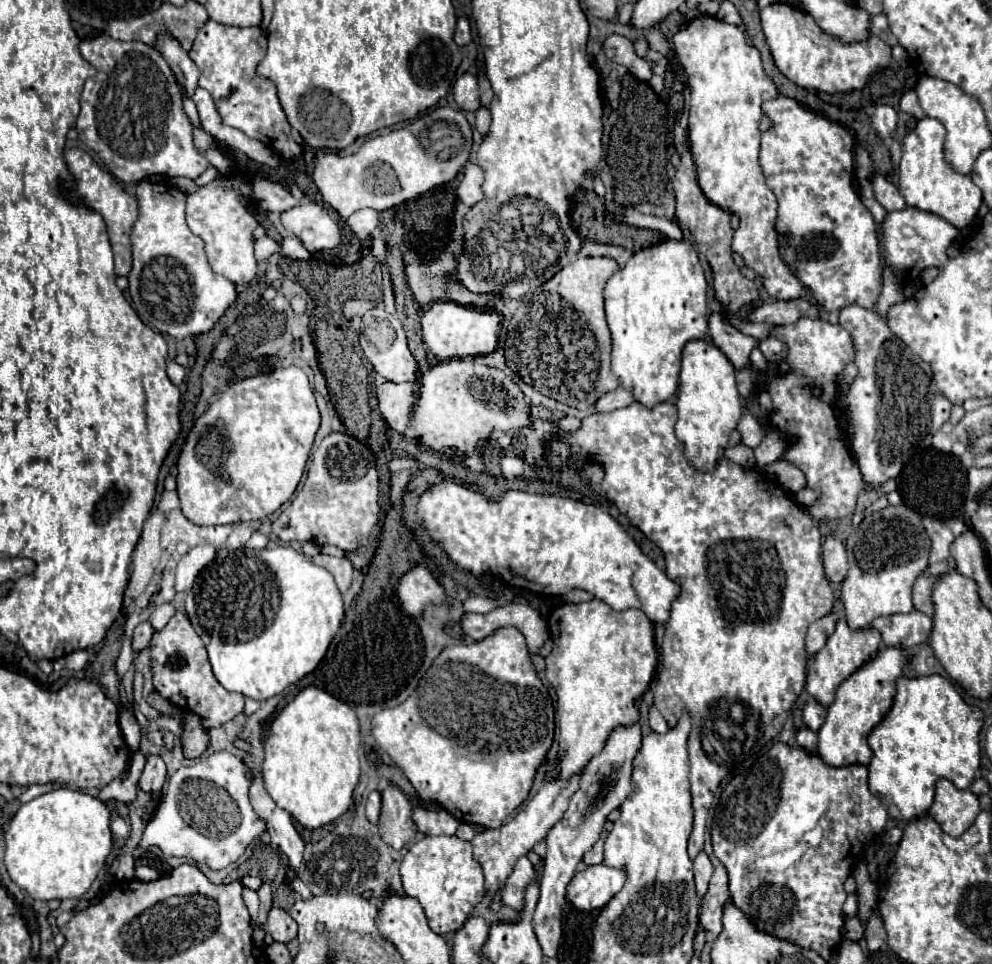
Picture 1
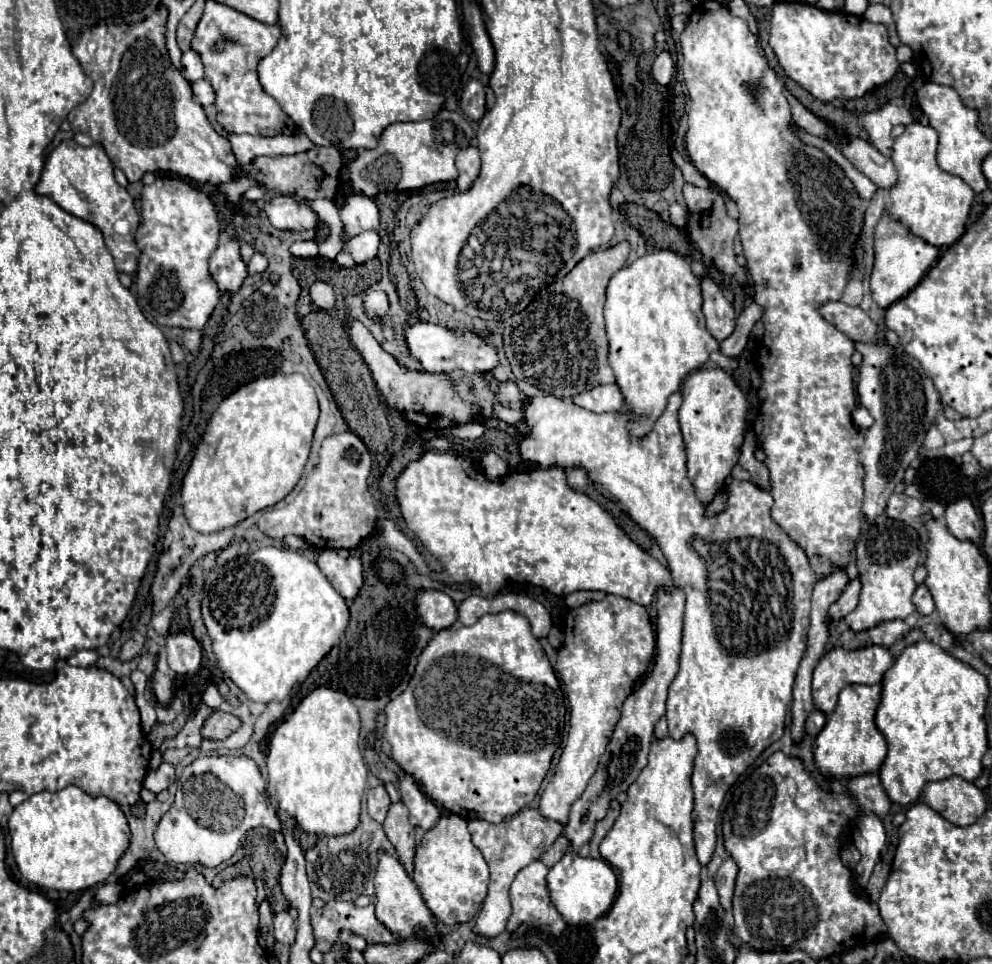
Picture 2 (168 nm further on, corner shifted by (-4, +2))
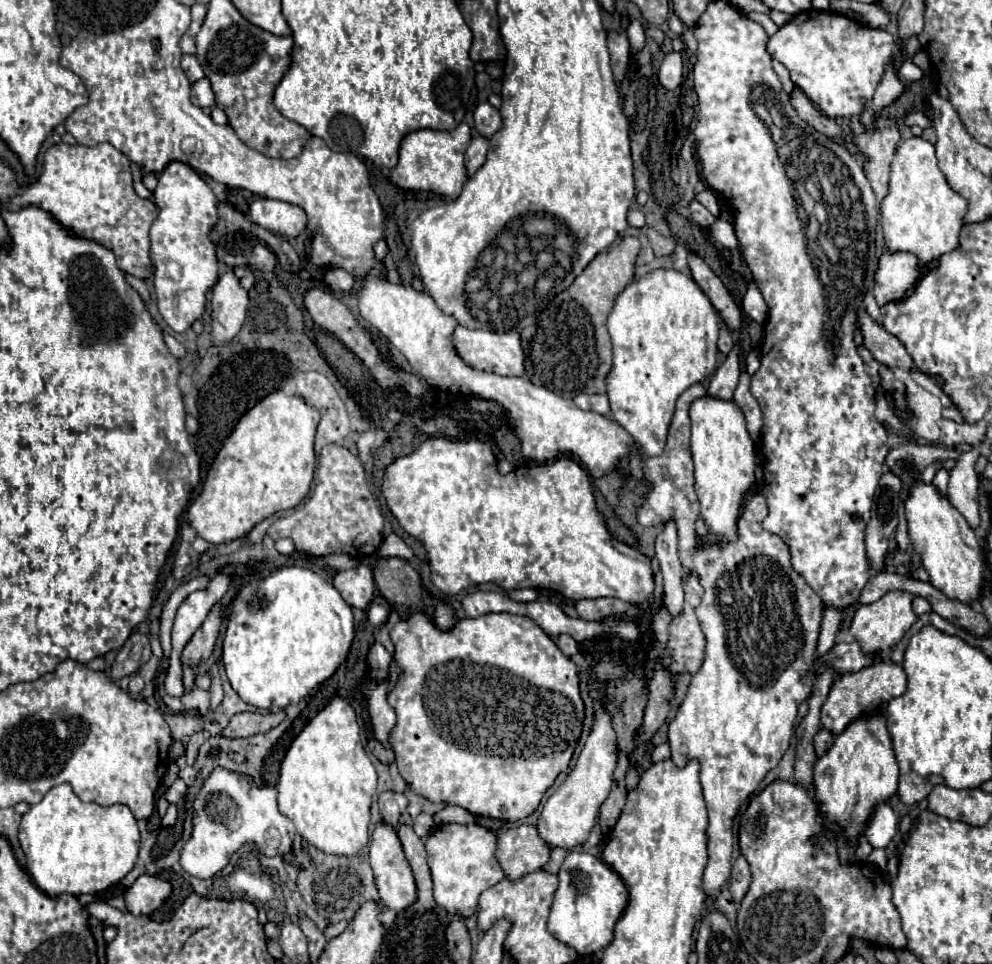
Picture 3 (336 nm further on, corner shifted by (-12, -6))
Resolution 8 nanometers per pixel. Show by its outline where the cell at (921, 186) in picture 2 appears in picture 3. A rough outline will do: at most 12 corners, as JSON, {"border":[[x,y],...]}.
{"border":[[902,141],[880,205],[886,249],[956,249],[966,199],[934,145]]}

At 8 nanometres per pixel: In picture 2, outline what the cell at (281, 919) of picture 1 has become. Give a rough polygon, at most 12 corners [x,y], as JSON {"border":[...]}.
{"border":[[288,911],[274,915],[274,937],[284,945],[296,939]]}

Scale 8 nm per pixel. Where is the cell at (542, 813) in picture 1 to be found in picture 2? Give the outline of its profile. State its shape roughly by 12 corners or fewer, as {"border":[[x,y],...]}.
{"border":[[522,809],[502,823],[468,821],[490,867],[474,931],[496,937],[510,917],[516,873],[562,835]]}

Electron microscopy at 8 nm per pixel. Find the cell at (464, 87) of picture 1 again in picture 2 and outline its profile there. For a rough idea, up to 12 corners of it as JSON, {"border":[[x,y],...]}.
{"border":[[478,79],[466,83],[460,107],[472,121],[484,109],[484,85]]}

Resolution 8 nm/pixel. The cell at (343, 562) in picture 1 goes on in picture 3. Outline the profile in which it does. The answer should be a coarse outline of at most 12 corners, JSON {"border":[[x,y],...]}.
{"border":[[368,565],[338,571],[344,601],[366,609],[374,597]]}

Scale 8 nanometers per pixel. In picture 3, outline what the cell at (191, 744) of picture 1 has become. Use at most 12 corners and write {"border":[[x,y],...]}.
{"border":[[238,713],[224,737],[266,733],[286,719],[278,713]]}

